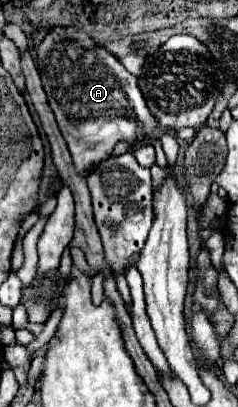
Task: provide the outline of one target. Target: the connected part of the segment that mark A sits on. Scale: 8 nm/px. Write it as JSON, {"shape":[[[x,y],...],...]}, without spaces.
{"shape":[[[54,26],[38,48],[38,70],[48,104],[70,146],[74,166],[82,176],[88,176],[98,162],[106,160],[116,142],[136,140],[138,132],[144,132],[146,138],[150,138],[158,126],[146,106],[136,78],[118,62],[116,56],[106,48],[100,48],[82,30]]]}

